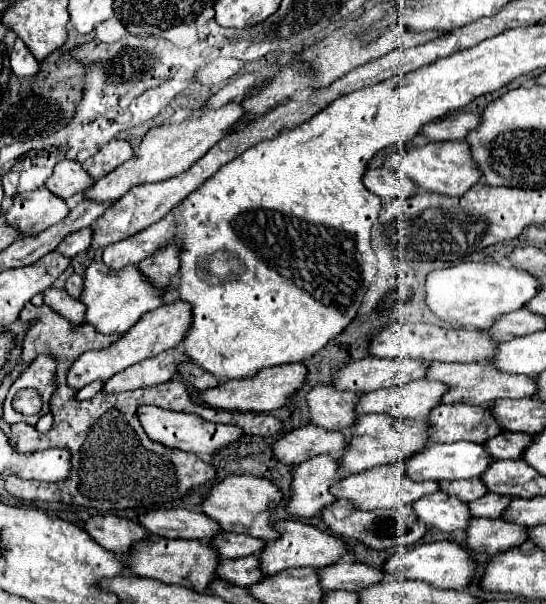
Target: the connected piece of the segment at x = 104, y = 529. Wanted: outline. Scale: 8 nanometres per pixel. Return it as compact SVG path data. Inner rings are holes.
M114 514L90 516L82 526L100 546L114 552L116 556L126 556L134 542L146 538L146 530L138 522L118 518Z

